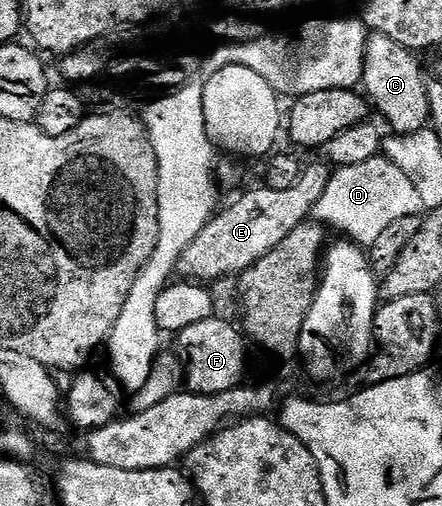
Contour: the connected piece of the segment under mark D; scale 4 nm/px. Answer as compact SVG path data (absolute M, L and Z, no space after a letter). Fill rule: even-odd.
M378 156L360 165L336 169L311 216L326 227L333 226L343 231L359 247L370 248L387 226L399 218L420 215L423 211L423 203L413 182L393 166L391 160Z

